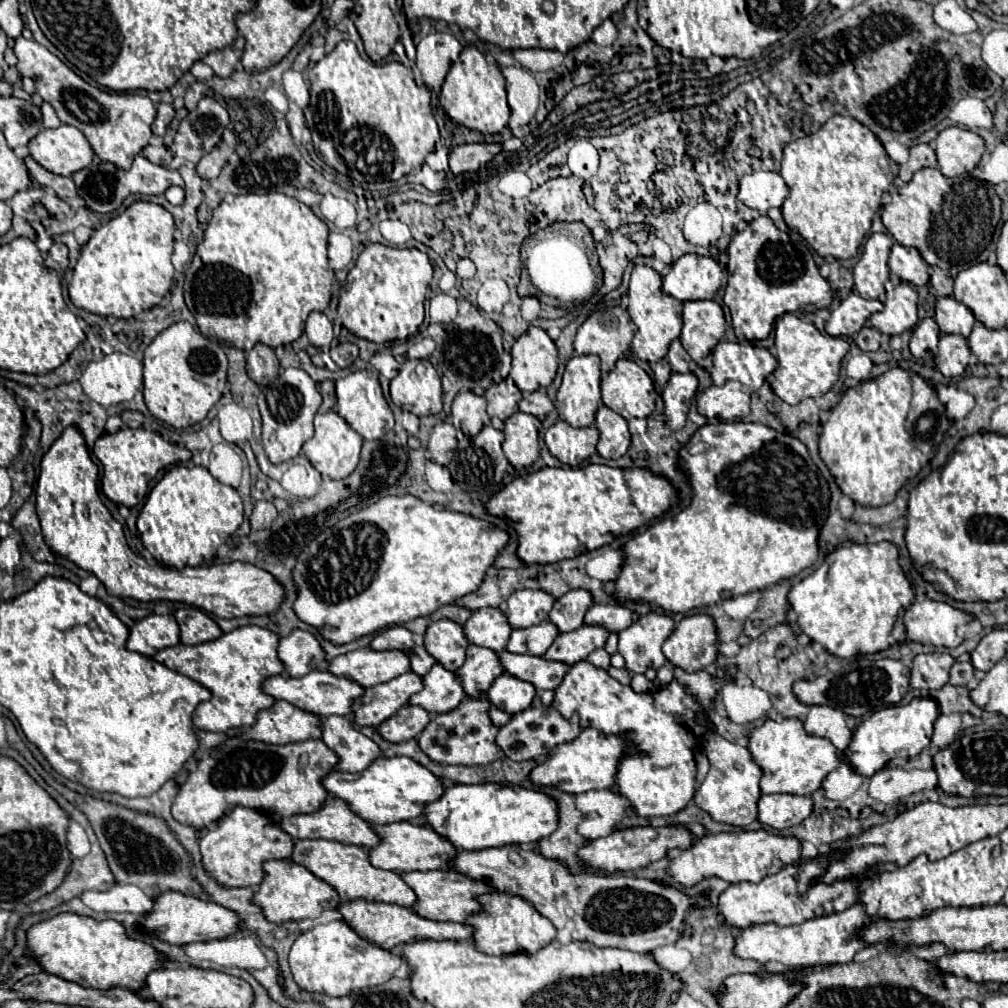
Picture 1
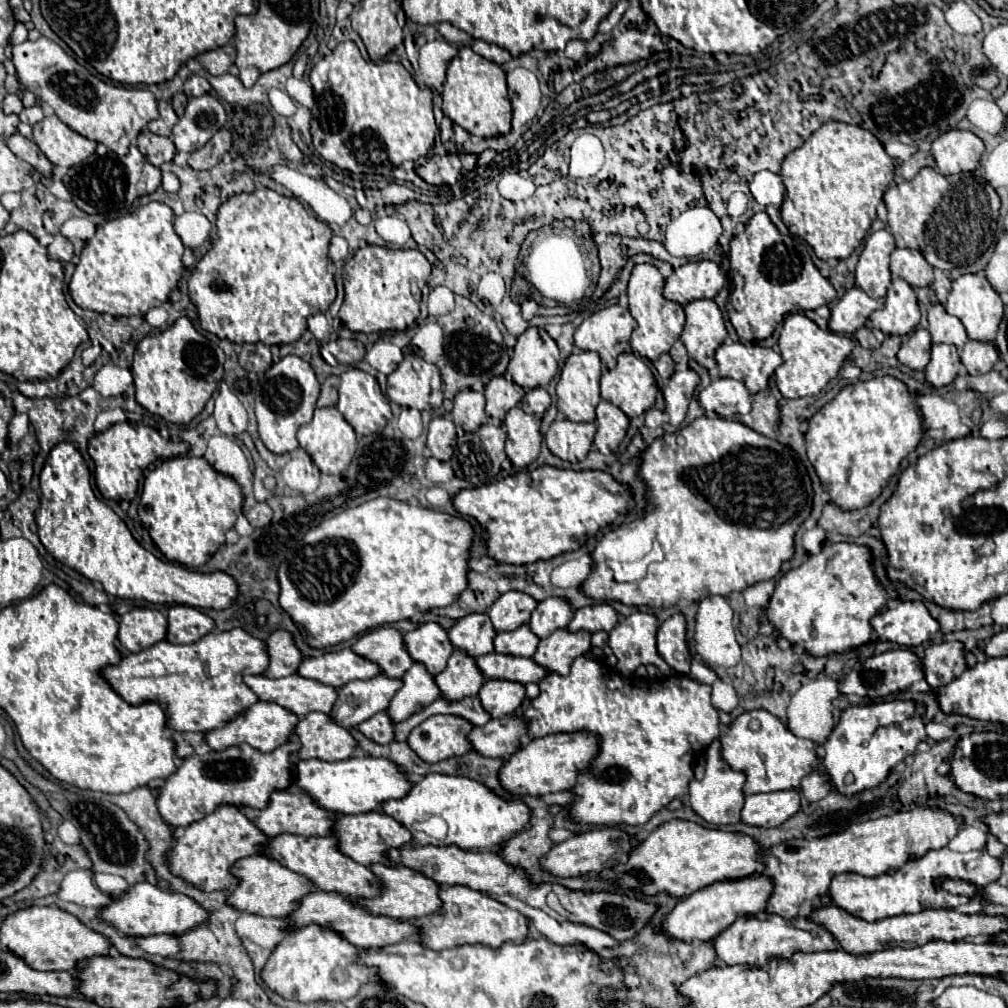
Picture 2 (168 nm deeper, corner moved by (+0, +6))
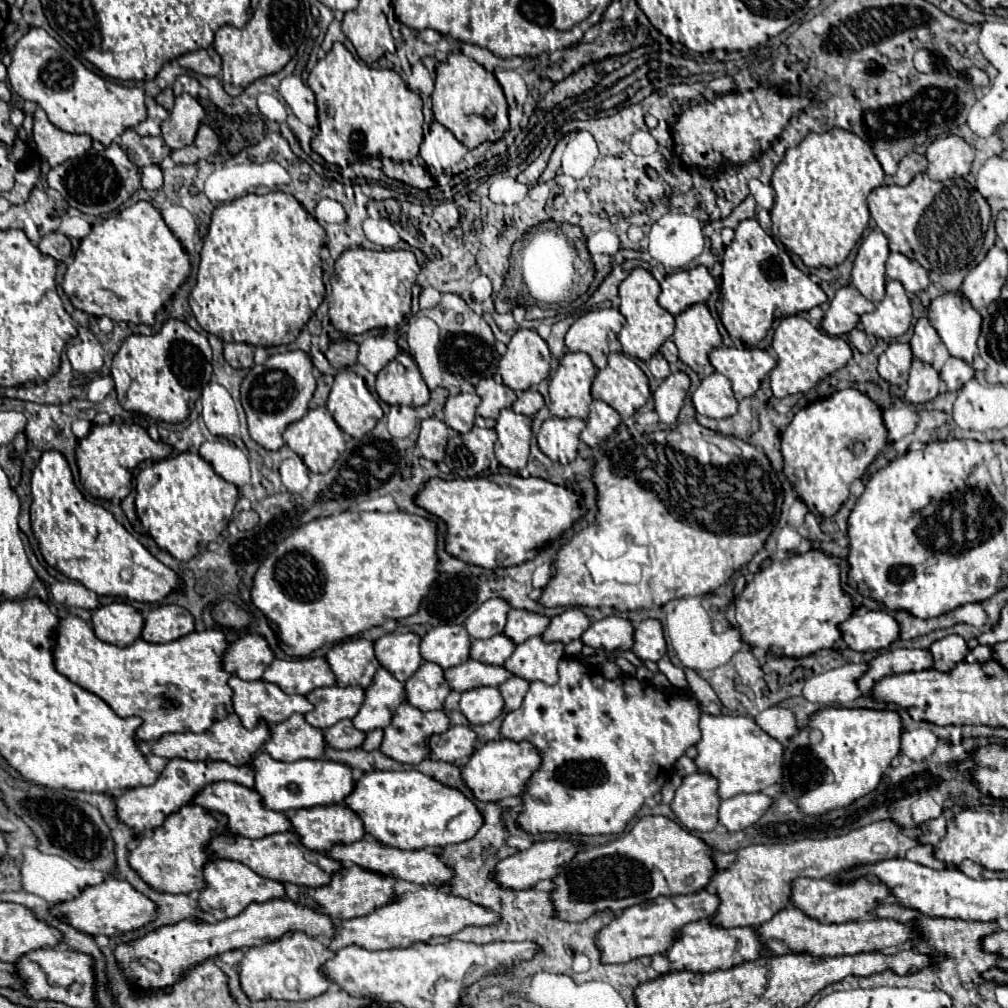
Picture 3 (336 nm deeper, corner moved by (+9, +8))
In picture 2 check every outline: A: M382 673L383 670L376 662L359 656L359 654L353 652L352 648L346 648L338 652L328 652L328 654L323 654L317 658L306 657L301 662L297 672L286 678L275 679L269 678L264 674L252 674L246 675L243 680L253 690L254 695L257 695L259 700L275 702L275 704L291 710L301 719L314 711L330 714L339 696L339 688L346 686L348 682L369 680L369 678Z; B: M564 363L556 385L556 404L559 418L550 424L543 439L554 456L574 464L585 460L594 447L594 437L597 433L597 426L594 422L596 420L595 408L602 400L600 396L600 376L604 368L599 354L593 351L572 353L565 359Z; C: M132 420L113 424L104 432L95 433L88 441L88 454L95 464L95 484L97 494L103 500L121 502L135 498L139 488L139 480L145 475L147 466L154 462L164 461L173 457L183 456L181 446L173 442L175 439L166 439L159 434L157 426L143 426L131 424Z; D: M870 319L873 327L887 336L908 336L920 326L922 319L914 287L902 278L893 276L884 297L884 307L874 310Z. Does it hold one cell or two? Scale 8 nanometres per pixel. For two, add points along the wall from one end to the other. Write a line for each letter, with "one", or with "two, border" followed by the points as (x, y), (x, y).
A: two, border (295, 673), (318, 679), (338, 688)
B: two, border (559, 416), (561, 415), (577, 422), (593, 421)
C: one
D: one

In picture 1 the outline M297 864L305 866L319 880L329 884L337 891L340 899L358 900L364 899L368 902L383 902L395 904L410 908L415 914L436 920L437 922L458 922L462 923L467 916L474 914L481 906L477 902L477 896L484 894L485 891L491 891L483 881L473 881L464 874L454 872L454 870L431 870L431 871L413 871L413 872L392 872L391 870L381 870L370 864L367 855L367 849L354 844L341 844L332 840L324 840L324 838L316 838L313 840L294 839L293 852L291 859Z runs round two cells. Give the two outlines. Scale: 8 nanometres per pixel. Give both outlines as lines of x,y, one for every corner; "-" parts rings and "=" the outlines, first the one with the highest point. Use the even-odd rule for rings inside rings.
316,838
313,840
294,839
293,852
290,860
305,866
305,868
310,870
319,880
323,880
323,882
335,888
340,899
348,899
350,901
364,899
368,900
368,902
383,902
403,906
404,908
410,908
412,904
415,903
415,892
405,884
400,873
375,868
375,866
370,864
367,849
364,849
362,846
341,844
341,842
324,840
324,838
=
454,870
401,872
400,875
405,884
415,892
415,903
412,904
410,910
423,918
437,922
462,923
467,919
467,916
481,909
479,902
477,902
477,896
484,894
485,891
491,891
491,887
485,882
473,881
464,874
454,872

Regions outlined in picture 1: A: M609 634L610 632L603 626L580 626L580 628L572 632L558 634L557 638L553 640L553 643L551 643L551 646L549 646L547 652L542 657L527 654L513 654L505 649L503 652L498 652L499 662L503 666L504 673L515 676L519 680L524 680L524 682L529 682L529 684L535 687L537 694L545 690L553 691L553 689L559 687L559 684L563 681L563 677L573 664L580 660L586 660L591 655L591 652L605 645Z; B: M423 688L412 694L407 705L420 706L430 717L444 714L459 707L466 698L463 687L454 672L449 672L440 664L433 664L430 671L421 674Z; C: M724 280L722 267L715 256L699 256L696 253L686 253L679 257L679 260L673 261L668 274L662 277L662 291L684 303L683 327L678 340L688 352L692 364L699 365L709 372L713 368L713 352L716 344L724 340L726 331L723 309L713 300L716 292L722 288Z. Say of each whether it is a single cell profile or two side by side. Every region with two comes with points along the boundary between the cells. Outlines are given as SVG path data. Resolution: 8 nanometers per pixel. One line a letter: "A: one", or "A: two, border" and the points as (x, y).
A: two, border (542, 657), (561, 661), (570, 666)
B: one
C: two, border (712, 299), (695, 299), (684, 303)

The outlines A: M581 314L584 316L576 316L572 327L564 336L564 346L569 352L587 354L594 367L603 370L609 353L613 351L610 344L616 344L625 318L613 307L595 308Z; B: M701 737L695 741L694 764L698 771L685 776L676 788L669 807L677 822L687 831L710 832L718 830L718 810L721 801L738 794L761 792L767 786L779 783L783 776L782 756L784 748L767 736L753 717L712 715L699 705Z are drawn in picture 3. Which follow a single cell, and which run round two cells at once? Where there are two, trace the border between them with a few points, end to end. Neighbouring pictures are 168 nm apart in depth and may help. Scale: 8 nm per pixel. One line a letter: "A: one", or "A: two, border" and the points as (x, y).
A: one
B: two, border (696, 771), (702, 774), (709, 774), (714, 779), (717, 783), (714, 791), (721, 800)

